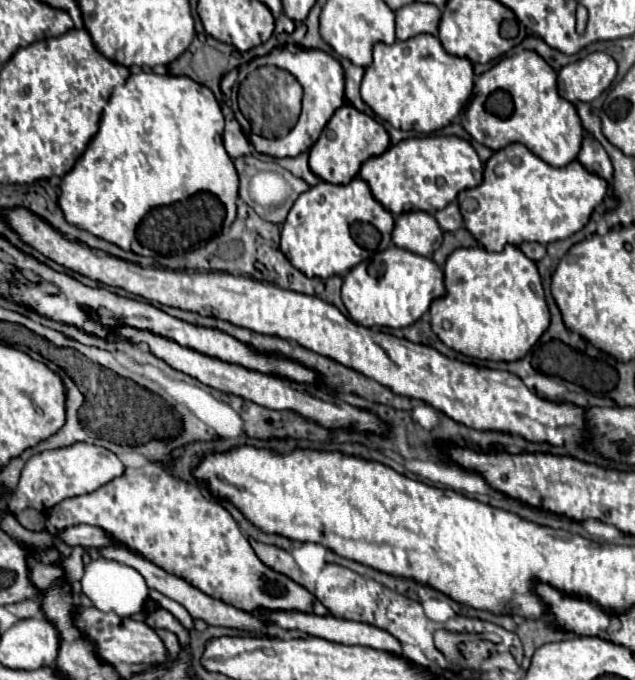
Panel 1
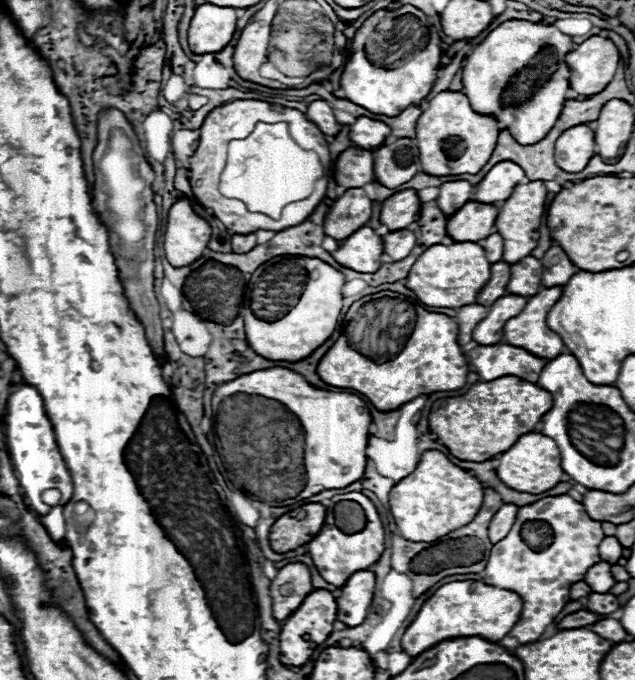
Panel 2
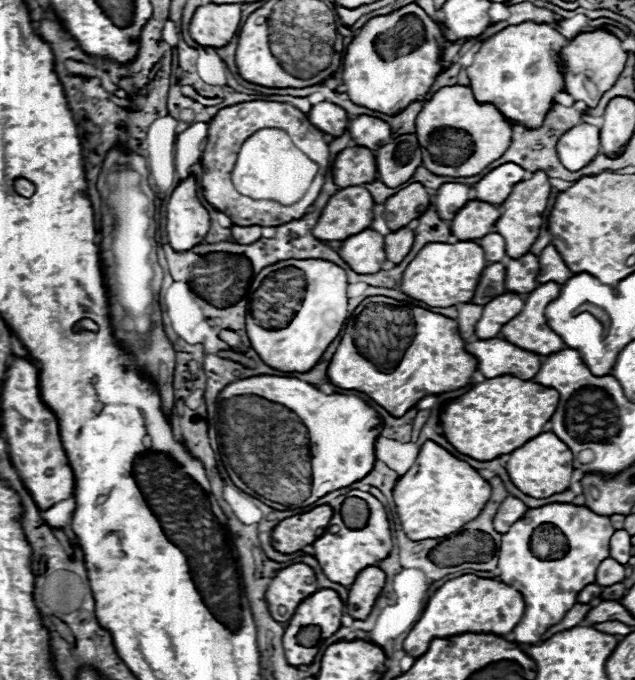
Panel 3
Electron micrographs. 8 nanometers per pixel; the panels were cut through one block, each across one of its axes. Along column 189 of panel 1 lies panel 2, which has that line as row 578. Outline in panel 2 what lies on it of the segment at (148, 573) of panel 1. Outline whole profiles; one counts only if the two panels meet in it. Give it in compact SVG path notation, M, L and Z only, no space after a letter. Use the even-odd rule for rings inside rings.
M598 562L594 566L588 568L588 572L584 574L584 582L588 582L588 586L592 590L596 590L598 594L606 594L612 586L612 574L610 574L610 564L608 562Z

